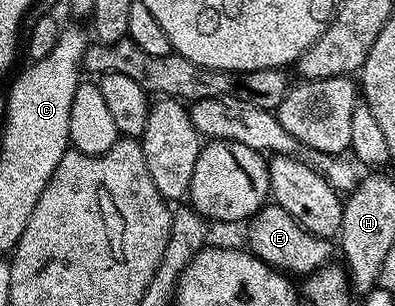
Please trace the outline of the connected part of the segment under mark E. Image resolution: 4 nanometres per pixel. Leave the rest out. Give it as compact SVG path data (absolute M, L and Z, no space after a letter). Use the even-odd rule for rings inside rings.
M274 202L264 204L251 217L249 227L251 227L251 233L248 234L247 240L251 243L249 245L251 255L264 260L277 272L306 278L316 272L322 264L332 263L332 241L326 236L318 236L305 230L305 226L301 226L301 222L297 222L297 218L293 218L293 214L285 211L280 204Z

